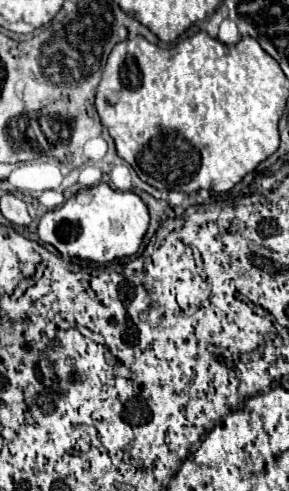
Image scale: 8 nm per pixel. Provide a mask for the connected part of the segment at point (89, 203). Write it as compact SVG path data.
M100 182L76 192L62 208L46 212L40 218L38 236L42 242L52 244L62 256L104 264L136 254L148 230L148 222L148 208L138 194L114 190L106 182Z

